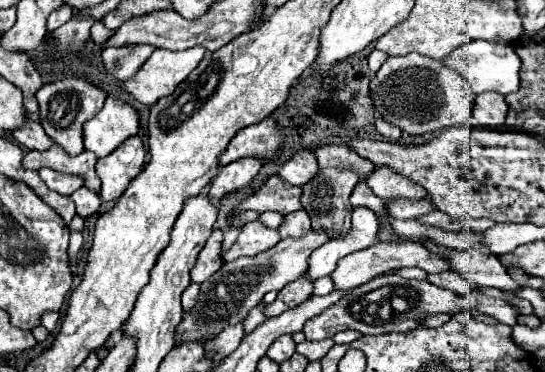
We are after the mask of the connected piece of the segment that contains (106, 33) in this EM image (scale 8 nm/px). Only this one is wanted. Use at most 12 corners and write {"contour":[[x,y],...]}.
{"contour":[[97,22],[91,30],[95,46],[101,48],[103,42],[113,36],[115,30],[105,28]]}

